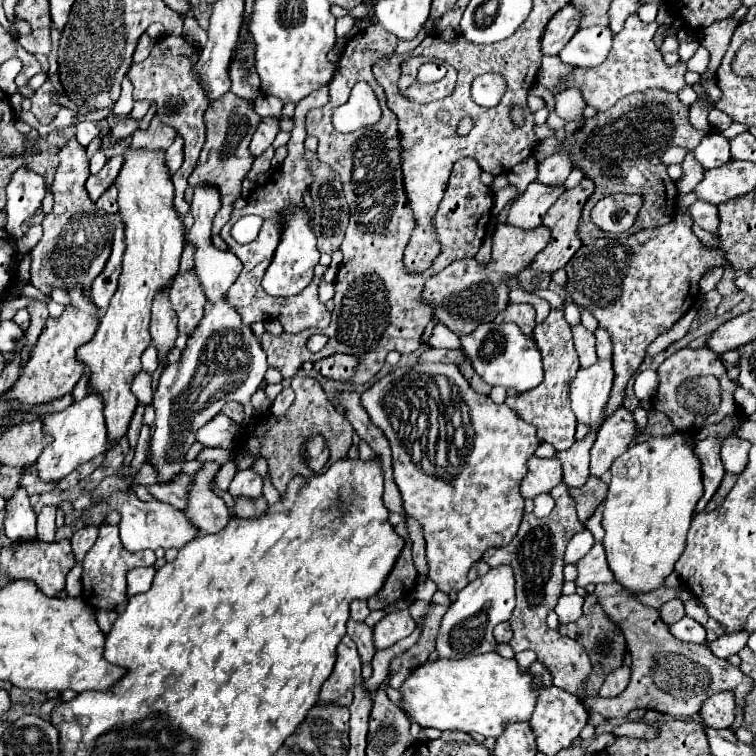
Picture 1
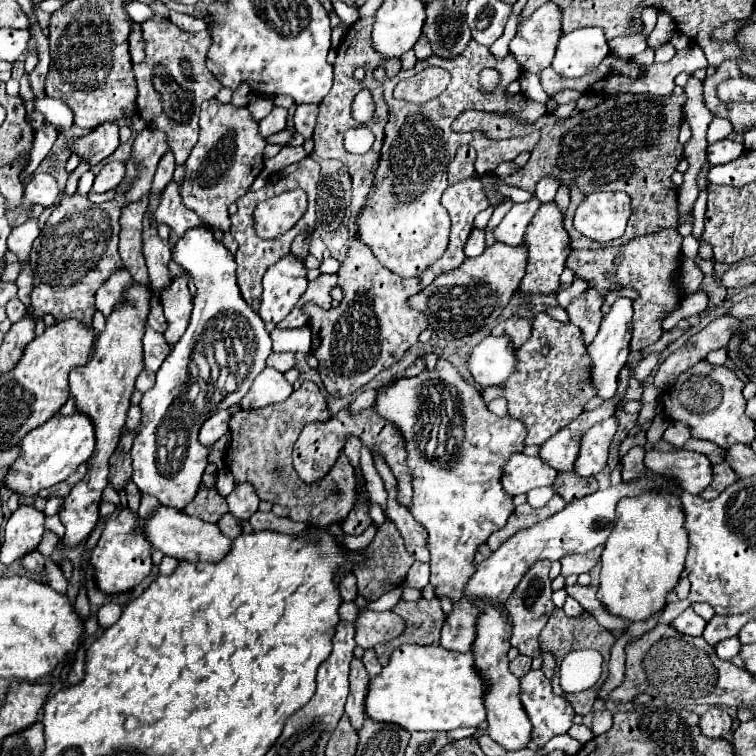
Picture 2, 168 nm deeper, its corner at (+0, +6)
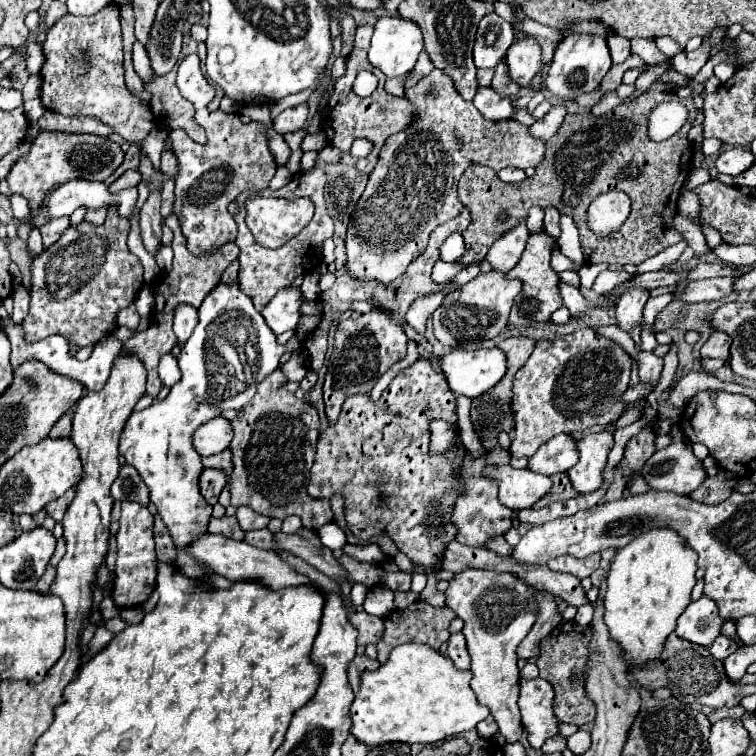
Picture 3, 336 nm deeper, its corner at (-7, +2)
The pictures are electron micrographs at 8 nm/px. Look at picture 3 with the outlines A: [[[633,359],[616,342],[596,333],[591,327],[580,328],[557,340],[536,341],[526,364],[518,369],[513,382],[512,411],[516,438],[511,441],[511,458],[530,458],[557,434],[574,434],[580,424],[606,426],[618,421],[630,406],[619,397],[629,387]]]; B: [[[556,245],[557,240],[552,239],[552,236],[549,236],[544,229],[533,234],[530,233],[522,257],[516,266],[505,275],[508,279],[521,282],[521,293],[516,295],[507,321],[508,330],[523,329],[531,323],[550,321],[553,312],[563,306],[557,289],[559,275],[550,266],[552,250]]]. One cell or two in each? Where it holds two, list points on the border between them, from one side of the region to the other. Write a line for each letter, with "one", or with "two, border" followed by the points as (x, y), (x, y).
A: one
B: one

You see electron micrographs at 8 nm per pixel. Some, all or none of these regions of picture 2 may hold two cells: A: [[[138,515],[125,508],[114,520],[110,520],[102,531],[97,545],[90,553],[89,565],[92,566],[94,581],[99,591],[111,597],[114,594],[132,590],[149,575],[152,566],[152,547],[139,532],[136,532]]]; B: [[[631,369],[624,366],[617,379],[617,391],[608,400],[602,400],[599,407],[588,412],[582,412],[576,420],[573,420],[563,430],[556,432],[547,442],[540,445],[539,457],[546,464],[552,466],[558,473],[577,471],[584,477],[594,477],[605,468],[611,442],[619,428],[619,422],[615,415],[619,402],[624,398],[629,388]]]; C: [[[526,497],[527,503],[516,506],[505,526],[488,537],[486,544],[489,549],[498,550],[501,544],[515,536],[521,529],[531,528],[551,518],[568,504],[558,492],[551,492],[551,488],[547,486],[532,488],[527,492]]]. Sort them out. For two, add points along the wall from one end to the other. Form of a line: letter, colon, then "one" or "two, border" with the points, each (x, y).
A: one
B: two, border (613, 415), (595, 423), (582, 436), (573, 466), (574, 470)
C: two, border (551, 492), (549, 499), (540, 507), (533, 507), (527, 503)

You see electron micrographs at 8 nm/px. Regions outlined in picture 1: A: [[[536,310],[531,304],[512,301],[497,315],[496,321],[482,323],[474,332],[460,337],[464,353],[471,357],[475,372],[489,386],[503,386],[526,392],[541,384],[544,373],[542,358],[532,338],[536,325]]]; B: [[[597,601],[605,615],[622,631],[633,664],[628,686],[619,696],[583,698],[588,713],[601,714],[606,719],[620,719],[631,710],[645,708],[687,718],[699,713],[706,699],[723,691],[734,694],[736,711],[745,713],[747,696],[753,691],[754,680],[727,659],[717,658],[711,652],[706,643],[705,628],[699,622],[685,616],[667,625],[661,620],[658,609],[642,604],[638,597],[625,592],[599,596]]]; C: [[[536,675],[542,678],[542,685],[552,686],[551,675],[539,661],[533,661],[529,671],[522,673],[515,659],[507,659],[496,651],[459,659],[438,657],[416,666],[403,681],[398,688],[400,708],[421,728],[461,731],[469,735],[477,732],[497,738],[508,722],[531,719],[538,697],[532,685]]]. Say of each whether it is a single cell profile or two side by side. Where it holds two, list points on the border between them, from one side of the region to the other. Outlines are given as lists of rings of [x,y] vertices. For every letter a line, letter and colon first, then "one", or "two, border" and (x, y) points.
A: two, border (495, 322), (514, 323), (523, 333), (531, 335)
B: two, border (668, 625), (668, 630), (675, 637), (683, 641), (705, 643)
C: one

